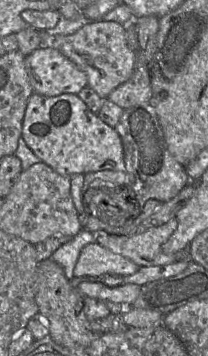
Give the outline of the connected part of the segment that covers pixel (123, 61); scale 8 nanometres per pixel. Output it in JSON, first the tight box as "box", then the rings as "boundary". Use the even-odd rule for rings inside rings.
{"box":[40,21,136,99],"boundary":[[[94,21],[71,35],[49,35],[40,31],[40,48],[53,48],[73,62],[88,78],[88,86],[102,99],[130,79],[136,61],[136,52],[127,41],[127,25],[111,21]]]}

